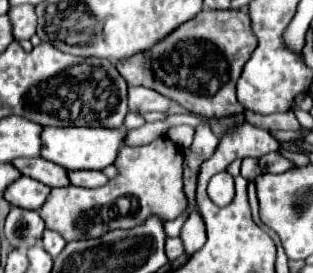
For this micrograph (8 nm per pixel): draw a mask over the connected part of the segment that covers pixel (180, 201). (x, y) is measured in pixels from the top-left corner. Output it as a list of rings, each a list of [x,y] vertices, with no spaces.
[[[159,137],[153,143],[143,145],[143,147],[123,147],[115,165],[119,169],[119,175],[111,179],[105,187],[81,189],[81,187],[69,185],[63,189],[61,187],[53,189],[45,205],[39,209],[39,215],[45,221],[45,227],[51,231],[57,231],[69,243],[77,239],[101,237],[113,229],[135,227],[137,223],[143,223],[149,215],[161,215],[161,219],[169,221],[169,219],[179,217],[183,209],[187,207],[187,199],[183,193],[183,151],[171,139]]]

